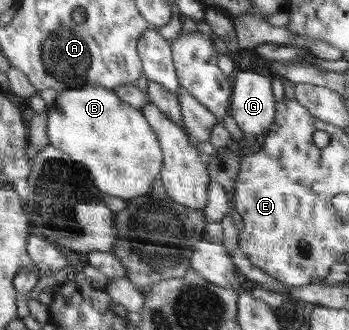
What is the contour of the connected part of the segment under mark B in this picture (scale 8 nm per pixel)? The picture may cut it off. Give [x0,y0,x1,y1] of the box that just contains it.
[46,86,163,199]

